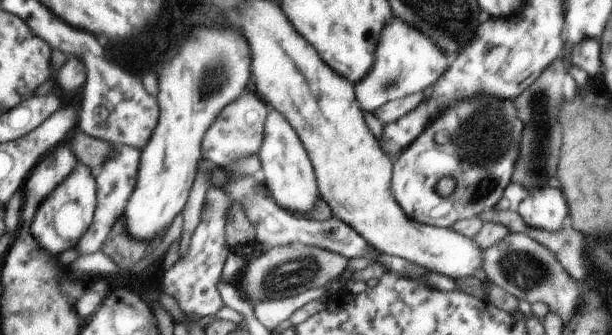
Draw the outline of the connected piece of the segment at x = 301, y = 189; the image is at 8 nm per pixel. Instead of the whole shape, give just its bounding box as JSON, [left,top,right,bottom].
[257,109,322,213]

